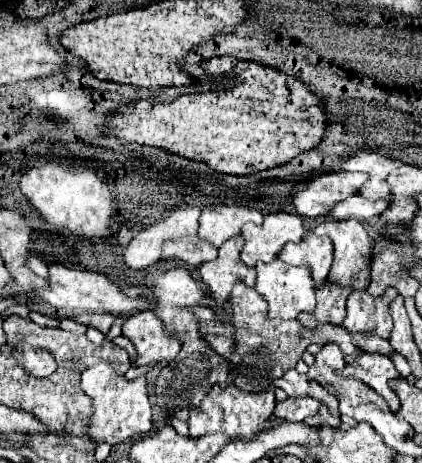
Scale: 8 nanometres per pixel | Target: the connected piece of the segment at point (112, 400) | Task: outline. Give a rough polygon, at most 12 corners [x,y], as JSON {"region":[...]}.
{"region":[[109,361],[81,375],[93,397],[97,443],[123,443],[153,427],[147,377]]}

